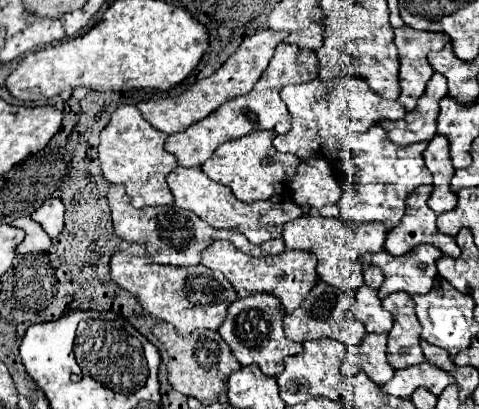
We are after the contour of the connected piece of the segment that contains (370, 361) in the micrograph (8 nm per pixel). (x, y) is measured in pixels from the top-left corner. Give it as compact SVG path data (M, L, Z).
M367 334L363 342L347 350L341 366L343 376L353 376L365 372L377 386L383 386L391 376L393 368L387 362L387 334Z

